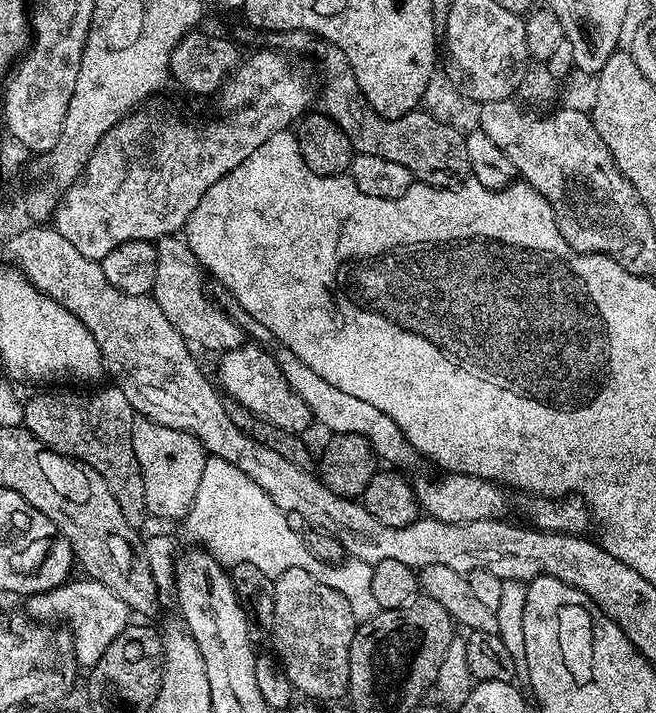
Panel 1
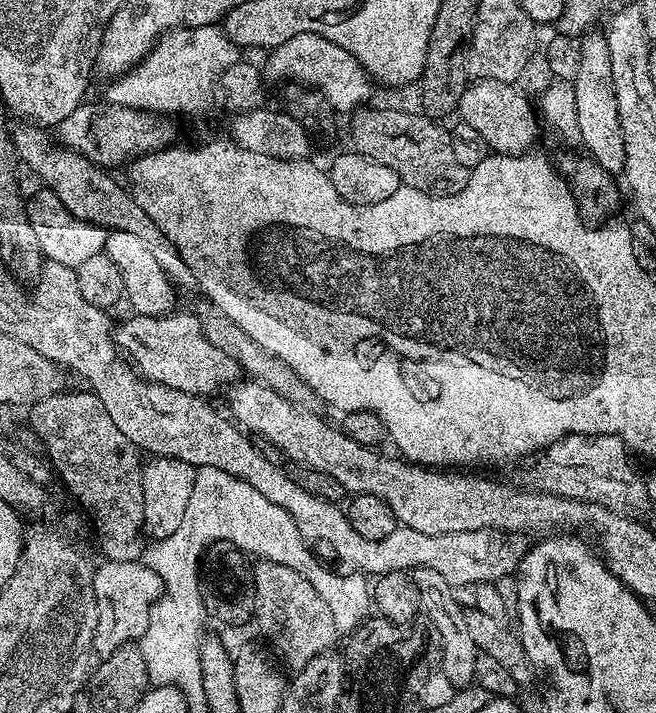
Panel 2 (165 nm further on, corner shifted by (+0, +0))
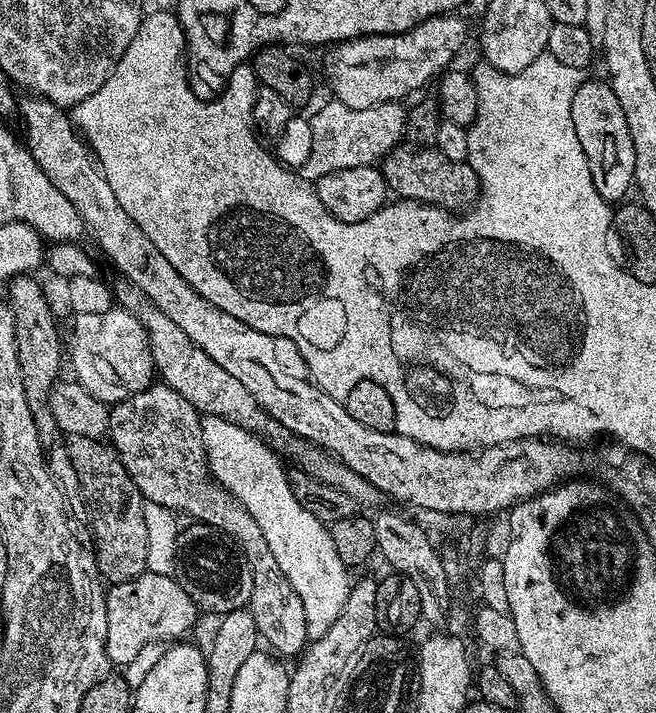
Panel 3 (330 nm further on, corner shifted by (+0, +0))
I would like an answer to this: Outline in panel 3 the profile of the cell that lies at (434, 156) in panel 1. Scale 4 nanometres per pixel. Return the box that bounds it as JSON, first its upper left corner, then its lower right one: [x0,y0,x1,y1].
[382,146,480,210]

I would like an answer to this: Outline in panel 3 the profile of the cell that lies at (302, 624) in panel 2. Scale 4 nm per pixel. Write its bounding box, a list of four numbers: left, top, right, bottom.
[107,382,310,658]

